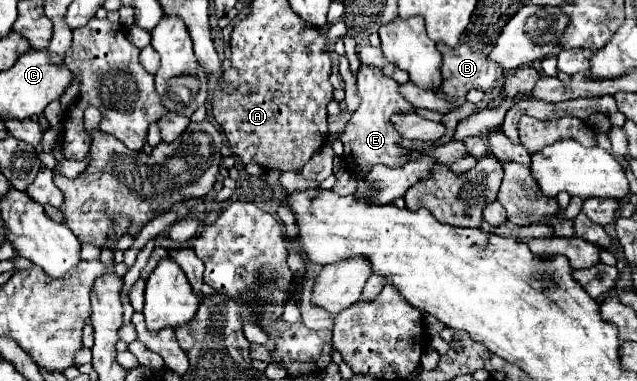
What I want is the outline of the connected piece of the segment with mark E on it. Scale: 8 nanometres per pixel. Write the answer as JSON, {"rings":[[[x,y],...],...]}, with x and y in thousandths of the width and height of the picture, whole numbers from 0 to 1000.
{"rings":[[[565,171],[565,181],[559,186],[562,197],[562,239],[568,255],[565,281],[556,291],[546,333],[540,339],[540,349],[534,354],[534,370],[540,375],[540,428],[543,438],[559,454],[562,465],[575,459],[587,433],[600,428],[600,433],[631,433],[641,423],[641,391],[631,391],[625,381],[628,370],[628,349],[615,333],[612,307],[622,297],[637,297],[637,291],[650,291],[647,276],[625,244],[625,223],[619,207],[606,202],[593,176],[581,176],[581,171]]]}

